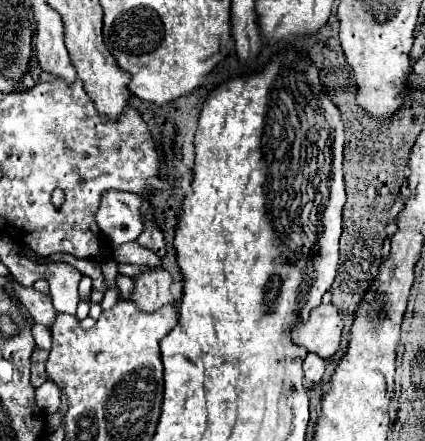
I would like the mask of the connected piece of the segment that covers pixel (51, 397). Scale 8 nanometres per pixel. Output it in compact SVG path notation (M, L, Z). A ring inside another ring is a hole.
M48 378L40 388L36 388L36 402L48 414L54 414L60 408L60 388Z

